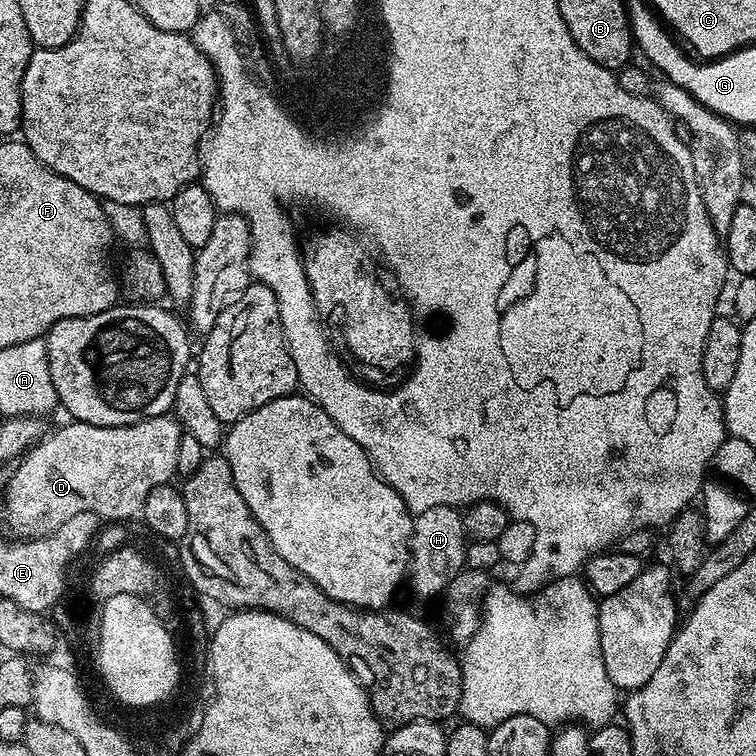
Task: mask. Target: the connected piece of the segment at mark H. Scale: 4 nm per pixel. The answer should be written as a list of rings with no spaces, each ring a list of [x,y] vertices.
[[[434,506],[434,510],[419,513],[412,522],[412,542],[408,557],[409,574],[406,578],[407,587],[412,587],[412,592],[416,596],[439,597],[450,580],[465,567],[465,547],[464,518],[457,509],[450,506]]]

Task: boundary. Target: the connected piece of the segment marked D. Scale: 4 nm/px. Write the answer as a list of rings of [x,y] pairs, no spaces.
[[[172,414],[105,428],[68,422],[16,464],[14,478],[3,493],[4,520],[11,535],[21,540],[52,536],[62,522],[83,512],[93,512],[105,521],[128,520],[135,512],[137,515],[146,494],[176,476],[181,435],[181,424]]]

